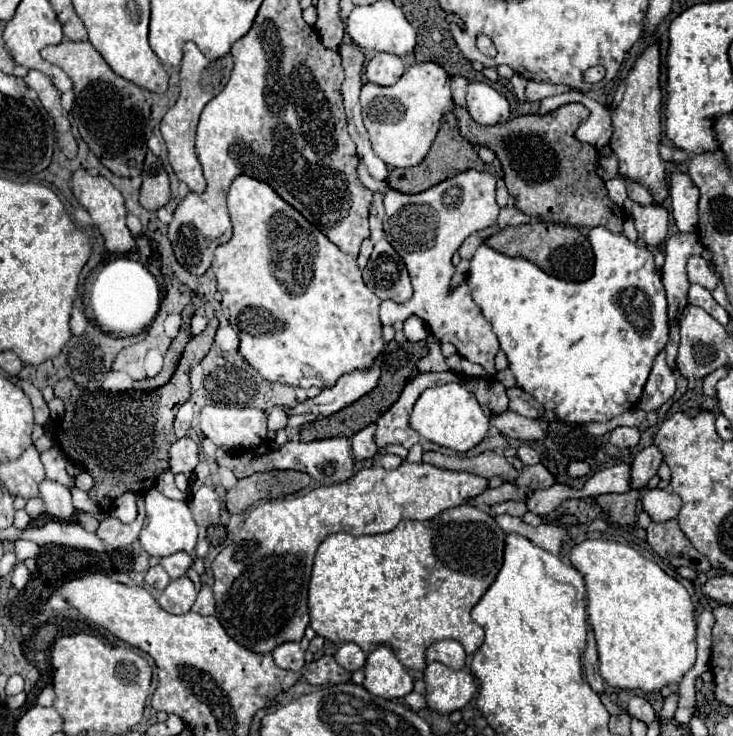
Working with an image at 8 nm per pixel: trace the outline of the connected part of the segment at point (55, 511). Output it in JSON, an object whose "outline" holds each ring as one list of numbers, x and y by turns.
{"outline":[[43,479,39,485,39,497,43,499,49,515,53,515,61,521,69,521,73,517,75,507,71,503,71,491,67,487,63,487,61,483]]}

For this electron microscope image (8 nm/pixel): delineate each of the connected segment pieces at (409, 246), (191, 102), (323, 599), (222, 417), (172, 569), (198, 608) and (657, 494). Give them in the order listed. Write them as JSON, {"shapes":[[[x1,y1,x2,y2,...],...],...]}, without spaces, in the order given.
{"shapes":[[[475,169,445,179,417,195,389,189,385,193,383,229,393,249,403,257,415,293,407,303,381,303,383,325,393,325,395,321,405,321,407,317,415,315,427,323,435,339,441,343,453,343,459,355,483,365,491,377,495,375,495,353,499,351,499,341,491,331,491,325,481,315,481,309,473,303,469,287,465,283,455,289,451,287,451,277,455,271,451,257,471,233,495,223,499,215,495,189,497,177,487,171,479,173]],[[187,43,183,47,183,61,181,61,181,73,179,73,179,99,177,103,165,113,163,121,161,121,161,135,165,139,167,145,167,159,175,171,175,175,179,177,179,181,187,183,189,189,193,193,203,193,205,191,205,177,201,171,201,163,197,159,195,153,195,129,199,123,199,115,203,111,203,107,223,91,223,87,229,81,229,73,233,69,233,59,231,55,221,57,217,61,207,59,195,43]],[[463,503,459,507,451,507,445,509,443,513,439,513,437,517,429,519,429,521,401,521,393,531,389,533,379,533,379,535,363,535,363,537,355,537,349,533,333,533,329,537,323,539,323,543,317,549,315,555,315,563,313,563,313,573,311,573,311,583,309,583,309,617,311,617,311,627,315,629,317,635,333,641,333,643,347,643,353,641,357,643,365,653,371,653,375,647,373,645,389,645,397,659,407,667,407,669,417,669,423,671,427,667,425,663,425,649,441,639,454,639,463,645,467,655,473,655,481,645,483,645,483,629,471,619,471,609,477,605,477,601,483,597,483,593,487,591,487,587,493,583,495,575,499,573,499,567,503,565,503,539,505,533,503,529,495,523,495,519,485,513,483,509,477,509,469,503]],[[207,405,201,411,201,431,223,451,253,449,267,439,267,413,253,407]],[[175,553,161,559,161,567,171,575,171,579,183,577,189,565,193,565,193,557,189,553]],[[209,585,201,587,201,591,195,599,193,611,199,613,199,615,213,615,215,613,215,599,213,599,213,591,211,591]],[[649,489,643,495,643,509,653,521,675,519,681,509,681,497,667,489]]]}

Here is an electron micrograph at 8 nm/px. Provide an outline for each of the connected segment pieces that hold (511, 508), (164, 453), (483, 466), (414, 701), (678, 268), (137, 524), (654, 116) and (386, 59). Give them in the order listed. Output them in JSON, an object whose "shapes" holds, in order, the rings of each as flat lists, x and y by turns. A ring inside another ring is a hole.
{"shapes":[[[503,501,503,503,497,503,497,505,491,505,489,507,495,515,501,515,501,513,509,513,513,517,523,517,527,513,527,505,523,501]],[[211,319,203,333,191,337,171,381,153,391,85,391,71,379,61,379,55,385,55,397,65,403,65,415,53,421,53,437,69,461,83,467,95,479,89,497,111,511,113,501,127,493,145,491,155,479,169,469,169,447,175,443,173,419,175,411,189,399,189,371,211,349,217,331,217,319]],[[427,451,423,453,423,463,429,463,441,469,451,469,451,471,467,471,485,479,493,475,499,475,509,483,515,483,517,479,517,469,503,455,495,451,485,451,477,457,459,457,459,455,443,455,443,453]],[[417,691,407,693,407,695,405,695,405,703,407,703,413,711,421,711,421,709,425,709,425,697,423,697,421,693,417,693]],[[673,235,665,241,665,265,663,265,663,287,667,293,667,315,669,327,679,323,683,307,687,305,689,279,685,271,685,263,693,255,703,253,703,243,699,243,699,235]],[[143,515,137,517,133,523,121,523,115,517,107,517,105,521,101,521,97,535,103,541,107,541,113,549,121,549,121,547,129,547,139,537,141,525,143,525]],[[647,47,645,53,635,61,631,73,619,85,613,103,613,137,611,149,619,159,619,175,635,181,653,193,653,201,661,205,669,195,665,183,665,163,659,155,661,137,661,89,659,89,659,47]],[[377,53,369,61,365,75,367,75,367,81,371,81,371,83,395,85,399,81,399,77,403,75,403,71,405,71,405,67,403,67,401,57,391,55,391,53]]]}

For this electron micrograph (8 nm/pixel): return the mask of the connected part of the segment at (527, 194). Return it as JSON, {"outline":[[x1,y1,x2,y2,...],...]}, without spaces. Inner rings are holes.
{"outline":[[569,103,563,105,547,115,523,115,517,117,505,125,493,125,493,127,483,127,477,125,463,107,455,107,455,115,459,119,459,131,465,139,471,143,487,145,497,159,501,161,503,167,503,179,507,185,509,195,515,199,515,207,523,211,529,217,537,217,547,223,561,223,561,225,571,225,571,227,587,227,593,229,597,225,603,225,605,229,613,233,621,233,621,223,623,223,623,209,611,203,603,179,597,175,597,159,599,153,595,147,587,143,579,143,575,139,577,125,583,123,589,117,589,109,581,103]]}

